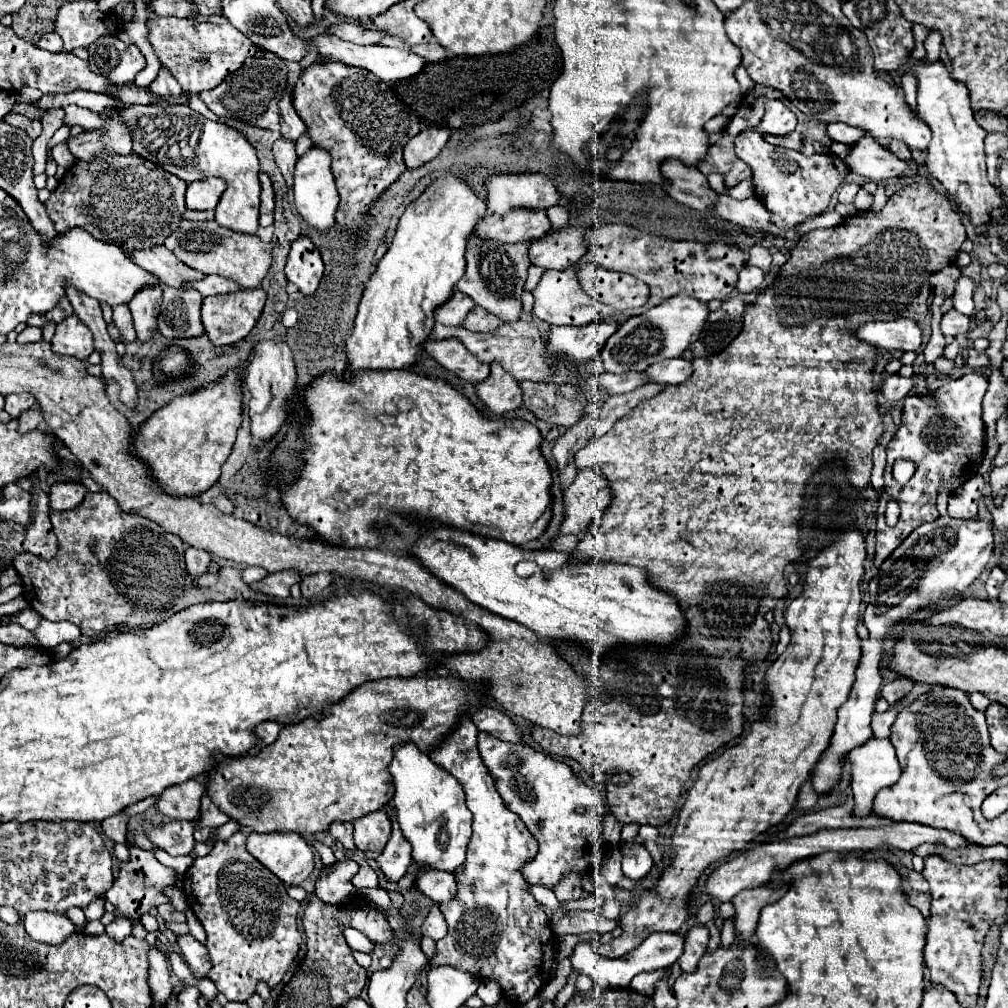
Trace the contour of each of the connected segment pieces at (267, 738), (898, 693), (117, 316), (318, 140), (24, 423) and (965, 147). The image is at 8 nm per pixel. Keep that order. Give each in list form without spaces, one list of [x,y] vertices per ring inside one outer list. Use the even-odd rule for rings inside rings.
[[[263,721],[263,723],[257,725],[257,737],[261,737],[265,745],[271,745],[271,743],[277,739],[281,727],[283,727],[283,725],[277,723],[277,721],[275,721],[275,723],[273,723],[273,721]]]
[[[897,677],[897,679],[889,681],[887,685],[883,685],[883,689],[881,689],[881,697],[887,699],[887,701],[893,705],[895,701],[903,699],[903,697],[911,691],[911,687],[913,687],[913,681],[905,679],[905,677]]]
[[[115,305],[113,307],[113,321],[119,327],[125,341],[135,341],[137,333],[133,329],[133,319],[131,319],[131,313],[129,313],[127,305]]]
[[[333,61],[313,63],[301,73],[297,97],[293,87],[293,107],[305,121],[313,145],[331,155],[331,173],[341,197],[337,223],[343,227],[365,225],[371,205],[405,171],[403,147],[419,133],[417,115],[373,73]]]
[[[35,405],[33,409],[29,409],[29,411],[25,411],[17,421],[19,421],[19,433],[27,433],[27,431],[33,431],[39,423],[41,423],[41,411],[39,411],[39,407]]]
[[[919,59],[909,67],[909,73],[915,73],[917,77],[917,117],[923,119],[933,131],[925,165],[929,173],[943,183],[959,209],[971,217],[971,223],[977,225],[981,233],[985,233],[989,213],[999,207],[1003,199],[999,189],[987,179],[983,145],[987,131],[975,121],[973,109],[969,105],[969,89],[965,89],[961,81],[953,81],[947,65],[941,59],[933,63]]]

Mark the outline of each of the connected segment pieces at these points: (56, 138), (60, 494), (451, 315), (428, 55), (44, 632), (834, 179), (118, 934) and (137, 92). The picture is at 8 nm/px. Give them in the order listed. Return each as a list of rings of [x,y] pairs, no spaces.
[[[63,125],[62,127],[60,127],[55,134],[53,135],[53,137],[50,139],[48,146],[47,146],[47,153],[49,155],[51,155],[50,151],[51,149],[61,143],[61,142],[65,142],[70,136],[70,127],[68,127],[67,125]]]
[[[55,483],[49,491],[49,505],[51,509],[67,511],[77,507],[83,501],[85,493],[87,489],[81,483]]]
[[[455,289],[453,295],[449,297],[449,301],[445,301],[443,305],[439,305],[435,309],[435,321],[443,323],[443,325],[461,325],[461,321],[473,307],[475,307],[475,303],[465,293]]]
[[[431,41],[431,43],[427,43],[427,45],[417,45],[417,47],[413,47],[411,49],[413,53],[417,53],[417,55],[421,55],[423,59],[427,59],[427,61],[431,61],[431,63],[435,63],[435,61],[441,61],[441,59],[445,59],[445,49],[437,43],[437,41]]]
[[[41,619],[39,627],[33,631],[35,637],[39,639],[39,643],[47,649],[67,641],[67,643],[77,643],[81,639],[81,629],[77,629],[77,625],[69,623],[69,621],[61,621],[61,623],[53,623],[47,619]]]
[[[757,129],[741,131],[735,137],[735,153],[751,167],[755,197],[773,213],[773,223],[779,229],[793,229],[805,219],[823,213],[831,195],[841,187],[849,173],[845,161],[833,153],[817,153],[805,157],[797,151],[769,145]]]
[[[117,915],[115,917],[115,921],[111,923],[111,925],[107,925],[107,935],[113,939],[113,941],[123,941],[127,935],[131,935],[131,921],[129,919],[125,919],[125,917],[121,917],[121,915]]]
[[[123,85],[121,89],[119,89],[119,93],[117,93],[117,97],[125,103],[125,105],[131,105],[131,103],[143,103],[143,105],[147,105],[147,103],[155,103],[155,95],[153,93],[149,93],[147,89],[137,89],[137,87],[127,87],[127,85]]]

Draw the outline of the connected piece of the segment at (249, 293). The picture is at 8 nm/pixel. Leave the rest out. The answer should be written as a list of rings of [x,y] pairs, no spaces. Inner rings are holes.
[[[241,289],[237,293],[225,293],[217,297],[205,297],[201,307],[201,323],[205,327],[205,335],[213,345],[233,345],[241,341],[257,323],[265,305],[263,289]]]

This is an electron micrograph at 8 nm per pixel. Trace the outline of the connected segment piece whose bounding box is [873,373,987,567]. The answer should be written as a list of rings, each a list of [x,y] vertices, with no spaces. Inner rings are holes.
[[[967,373],[961,379],[953,379],[931,393],[935,405],[929,405],[919,395],[909,395],[905,399],[901,427],[893,435],[891,443],[887,445],[887,467],[885,467],[885,489],[879,495],[879,509],[877,509],[877,553],[873,559],[875,567],[881,567],[885,557],[897,549],[903,539],[927,521],[935,521],[937,509],[935,499],[939,495],[939,487],[945,485],[947,489],[959,489],[971,473],[977,473],[983,455],[985,455],[985,423],[981,419],[981,401],[987,391],[987,375],[983,373]],[[895,459],[911,459],[915,463],[915,475],[905,485],[899,485],[893,479],[893,463]],[[889,497],[897,499],[901,507],[901,519],[895,527],[885,523],[885,503]]]

